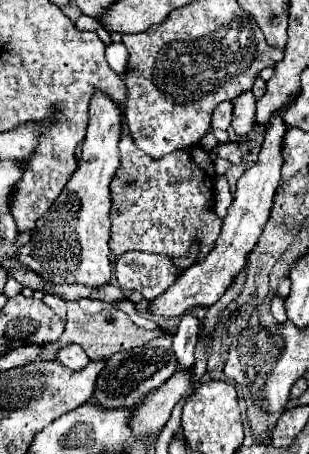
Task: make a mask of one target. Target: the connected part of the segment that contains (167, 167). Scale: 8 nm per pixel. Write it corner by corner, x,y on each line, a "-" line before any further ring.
129,134
121,136
119,142
119,154
121,154
121,166
115,172
111,180
111,238
109,246
113,256
119,256
121,252
129,250
141,250
149,254
163,254
163,256
189,256
191,248
197,246
195,260
203,260
211,250
213,244
221,232
223,218
215,214
215,162
211,154
201,146
191,146
187,150
171,152
169,156
163,156
161,160
153,160
151,156
145,156
137,144
133,144
133,138

